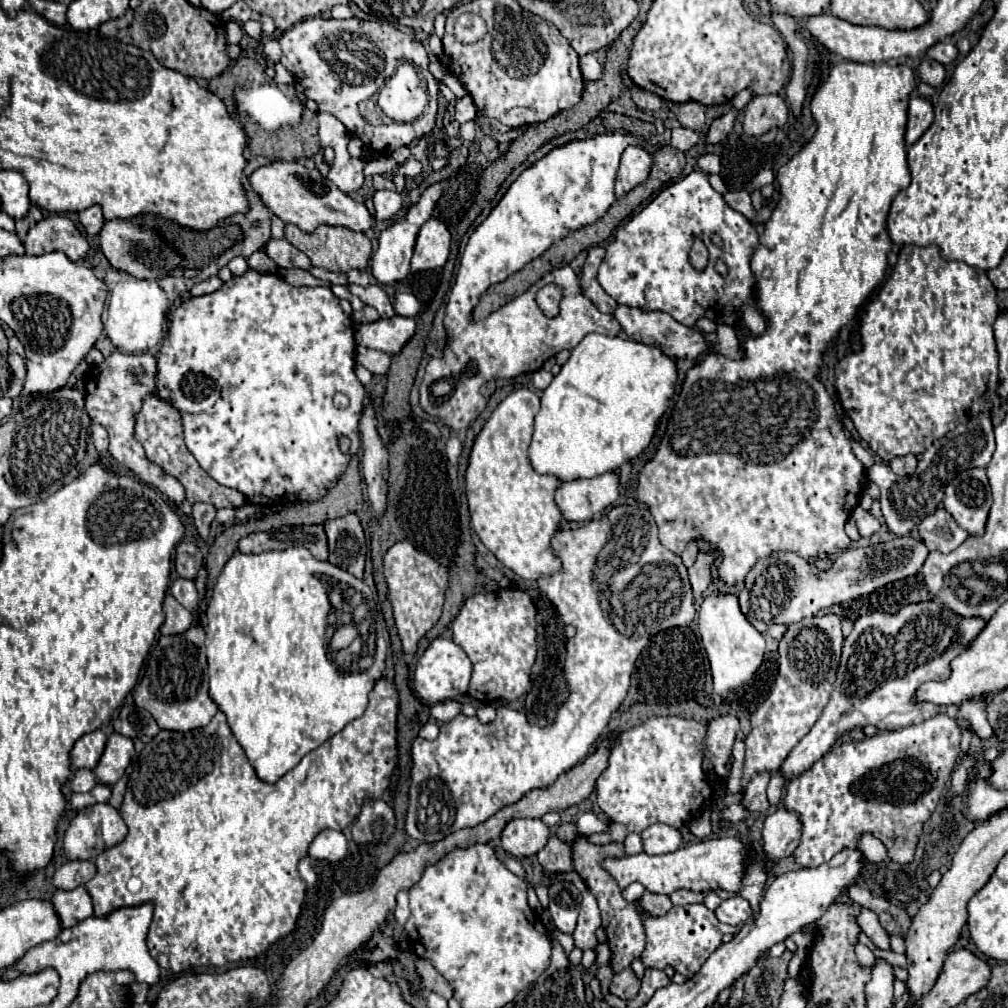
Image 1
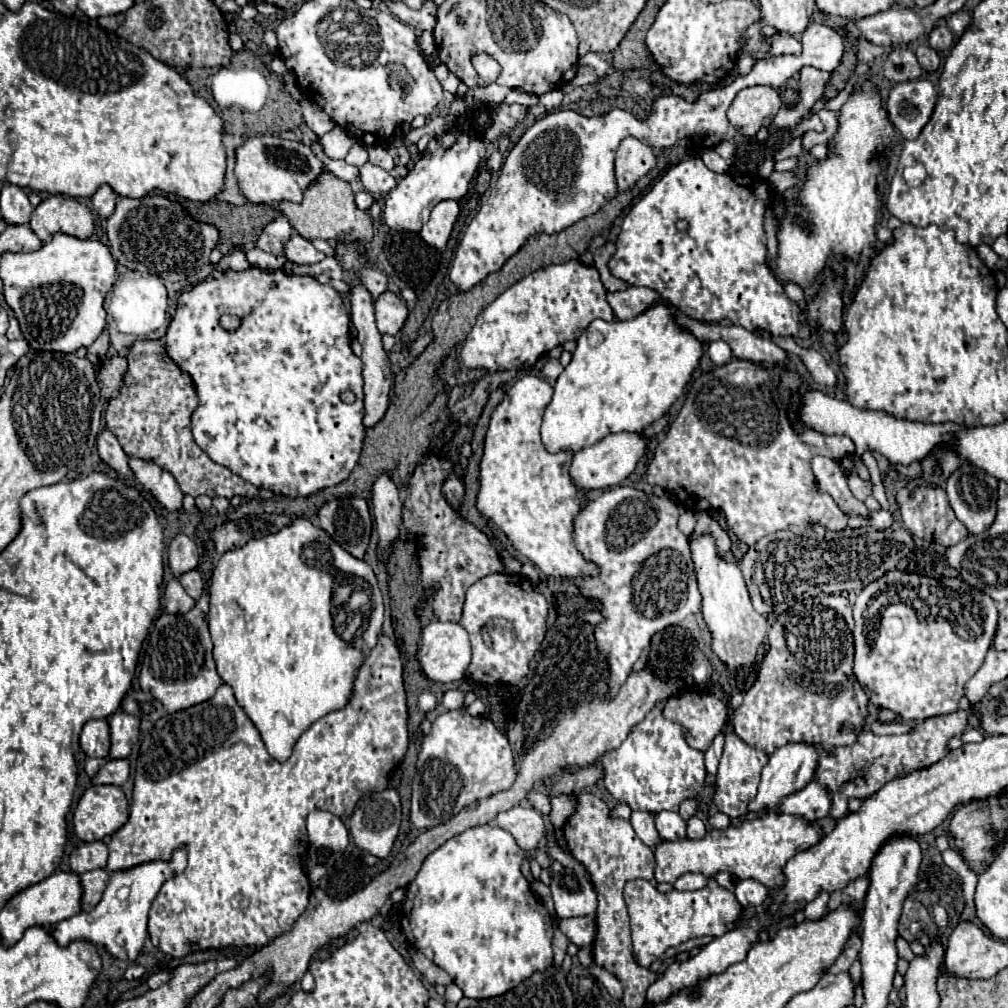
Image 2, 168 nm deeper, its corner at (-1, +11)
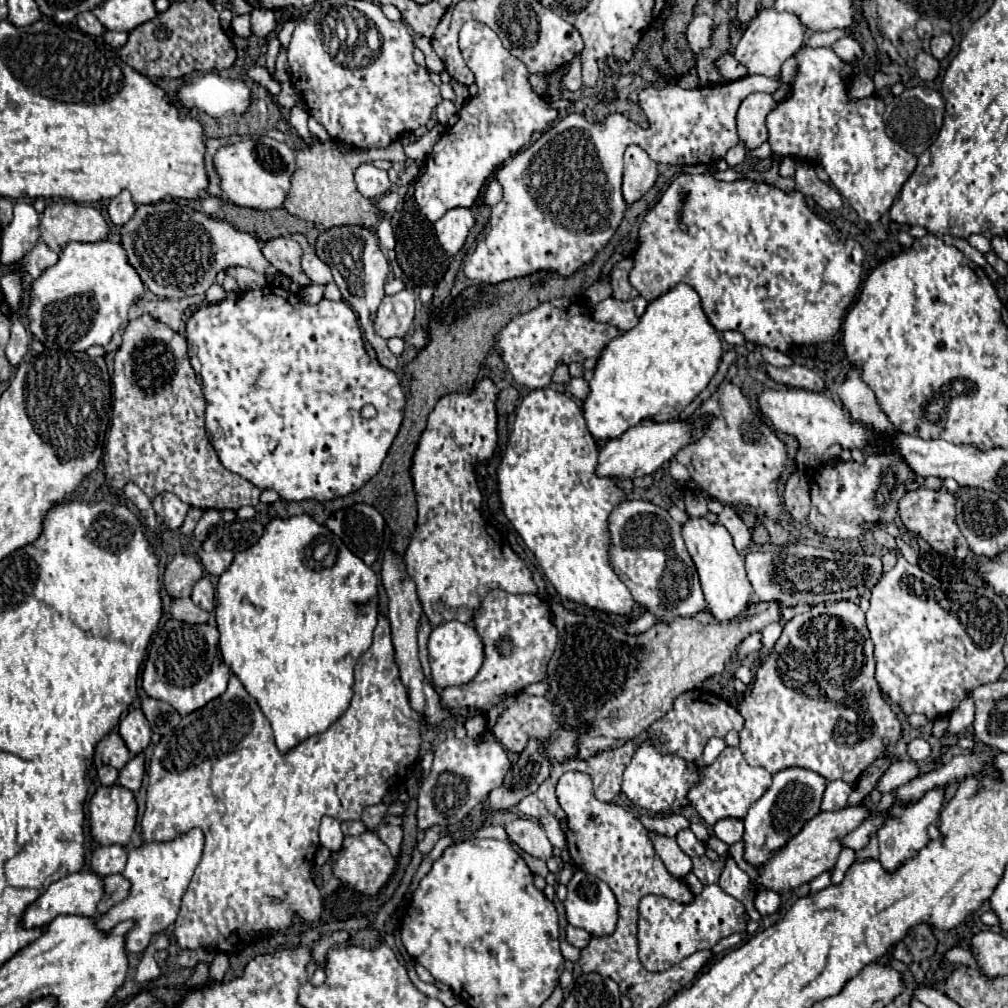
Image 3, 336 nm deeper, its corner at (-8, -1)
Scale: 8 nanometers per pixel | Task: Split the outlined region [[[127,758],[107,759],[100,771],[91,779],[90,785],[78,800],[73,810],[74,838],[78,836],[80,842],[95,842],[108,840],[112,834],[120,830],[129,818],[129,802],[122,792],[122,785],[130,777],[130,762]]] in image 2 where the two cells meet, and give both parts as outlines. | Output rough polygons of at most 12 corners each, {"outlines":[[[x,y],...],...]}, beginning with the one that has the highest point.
{"outlines":[[[127,758],[107,759],[91,785],[121,787],[130,777]],[[89,785],[73,810],[74,838],[108,840],[129,818],[122,787]]]}

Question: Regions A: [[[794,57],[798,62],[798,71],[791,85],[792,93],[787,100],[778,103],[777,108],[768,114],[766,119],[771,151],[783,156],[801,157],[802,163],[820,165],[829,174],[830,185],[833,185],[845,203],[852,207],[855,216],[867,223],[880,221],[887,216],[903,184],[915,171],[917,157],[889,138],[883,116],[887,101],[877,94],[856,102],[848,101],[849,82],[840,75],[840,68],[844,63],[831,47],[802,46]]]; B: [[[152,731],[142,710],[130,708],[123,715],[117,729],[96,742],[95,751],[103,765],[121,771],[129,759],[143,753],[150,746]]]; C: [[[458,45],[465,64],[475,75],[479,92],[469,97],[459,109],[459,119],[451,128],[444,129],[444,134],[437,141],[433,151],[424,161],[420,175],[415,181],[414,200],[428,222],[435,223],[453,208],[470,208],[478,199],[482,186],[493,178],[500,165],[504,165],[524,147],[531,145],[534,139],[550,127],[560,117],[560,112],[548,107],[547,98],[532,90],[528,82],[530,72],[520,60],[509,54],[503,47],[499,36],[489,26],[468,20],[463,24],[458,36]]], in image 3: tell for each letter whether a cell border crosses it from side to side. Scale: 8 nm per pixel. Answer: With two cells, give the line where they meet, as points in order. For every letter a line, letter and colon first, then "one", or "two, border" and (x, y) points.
A: one
B: two, border (117, 729), (124, 743), (131, 757)
C: one

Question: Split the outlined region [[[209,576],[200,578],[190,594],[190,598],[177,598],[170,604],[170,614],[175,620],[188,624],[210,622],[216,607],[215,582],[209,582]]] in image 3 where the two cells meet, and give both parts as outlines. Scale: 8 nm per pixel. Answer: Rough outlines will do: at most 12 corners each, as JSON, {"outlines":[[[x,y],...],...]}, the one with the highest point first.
{"outlines":[[[200,578],[190,594],[197,607],[213,614],[215,582]],[[191,598],[172,600],[171,617],[188,624],[210,622],[212,614]]]}

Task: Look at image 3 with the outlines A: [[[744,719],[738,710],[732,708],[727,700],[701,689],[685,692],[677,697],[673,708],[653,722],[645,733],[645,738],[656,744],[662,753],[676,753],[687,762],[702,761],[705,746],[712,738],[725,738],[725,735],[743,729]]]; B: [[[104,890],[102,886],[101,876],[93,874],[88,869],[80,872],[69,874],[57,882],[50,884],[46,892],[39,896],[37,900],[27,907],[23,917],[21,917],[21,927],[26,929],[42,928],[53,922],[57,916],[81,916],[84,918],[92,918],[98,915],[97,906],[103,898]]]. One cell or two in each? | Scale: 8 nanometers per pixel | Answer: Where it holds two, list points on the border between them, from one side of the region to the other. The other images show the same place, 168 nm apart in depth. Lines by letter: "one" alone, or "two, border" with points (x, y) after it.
A: one
B: one

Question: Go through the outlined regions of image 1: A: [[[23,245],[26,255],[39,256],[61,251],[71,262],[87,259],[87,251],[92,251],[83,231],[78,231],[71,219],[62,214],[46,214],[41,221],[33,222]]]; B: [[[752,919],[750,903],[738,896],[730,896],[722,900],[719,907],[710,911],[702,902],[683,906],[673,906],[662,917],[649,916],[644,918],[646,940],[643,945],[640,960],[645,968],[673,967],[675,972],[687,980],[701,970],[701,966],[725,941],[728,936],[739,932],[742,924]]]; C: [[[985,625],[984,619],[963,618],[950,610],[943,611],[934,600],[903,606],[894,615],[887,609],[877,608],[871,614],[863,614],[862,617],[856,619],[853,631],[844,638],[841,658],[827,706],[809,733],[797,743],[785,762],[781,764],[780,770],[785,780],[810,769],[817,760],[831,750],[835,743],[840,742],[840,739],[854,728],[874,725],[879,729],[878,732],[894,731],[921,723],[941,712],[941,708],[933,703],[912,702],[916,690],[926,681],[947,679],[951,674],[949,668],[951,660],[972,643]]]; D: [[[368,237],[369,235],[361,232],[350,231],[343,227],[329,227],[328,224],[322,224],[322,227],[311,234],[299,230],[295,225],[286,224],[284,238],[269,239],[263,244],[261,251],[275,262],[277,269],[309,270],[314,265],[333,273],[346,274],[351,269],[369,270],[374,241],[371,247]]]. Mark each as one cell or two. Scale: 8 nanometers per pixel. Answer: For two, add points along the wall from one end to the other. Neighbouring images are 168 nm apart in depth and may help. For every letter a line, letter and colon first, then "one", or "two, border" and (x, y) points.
A: one
B: two, border (714, 911), (715, 916), (721, 922), (738, 927)
C: one
D: two, border (283, 238), (286, 238), (298, 248), (310, 261), (311, 266)

